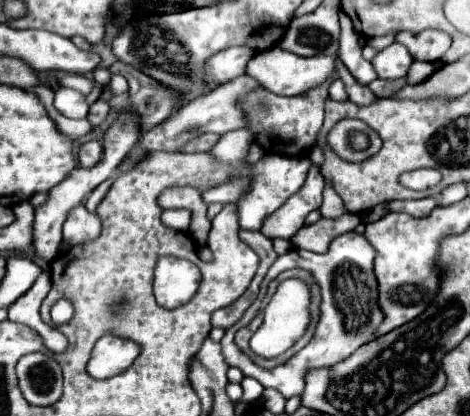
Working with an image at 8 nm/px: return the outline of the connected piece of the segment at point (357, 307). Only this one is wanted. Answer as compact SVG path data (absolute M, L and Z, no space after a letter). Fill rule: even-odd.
M346 232L338 238L334 238L330 242L330 248L326 254L292 248L284 256L278 256L278 260L272 264L266 278L262 280L260 294L254 300L254 304L246 310L246 314L234 326L230 326L226 330L226 336L222 338L222 352L224 352L226 362L230 366L240 368L244 376L256 378L264 388L278 390L286 400L302 394L304 392L304 376L310 370L334 366L334 364L346 360L348 356L352 356L352 352L356 348L360 348L362 344L368 344L374 340L374 332L384 320L384 314L378 306L378 282L376 282L376 274L374 274L374 256L376 256L376 250L370 246L370 242L362 234L356 234L356 232ZM288 268L312 270L312 274L316 276L320 290L322 290L322 306L320 306L322 314L320 314L320 322L318 322L316 332L314 332L312 340L308 342L308 346L302 348L296 356L292 356L286 364L266 370L266 368L260 368L258 364L254 364L242 350L232 350L234 332L244 328L258 314L262 296L266 294L266 286L270 284L270 280L274 280L280 272L284 272Z

